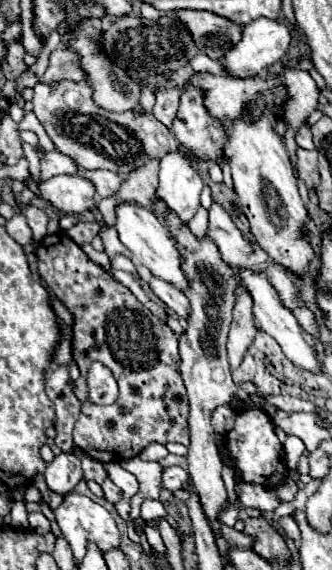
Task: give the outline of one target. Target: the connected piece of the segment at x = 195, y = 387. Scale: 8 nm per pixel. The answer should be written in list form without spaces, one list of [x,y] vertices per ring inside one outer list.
[[[156,214],[164,226],[168,226],[168,236],[184,250],[184,274],[192,278],[192,290],[184,290],[192,306],[192,314],[186,318],[186,328],[180,334],[180,374],[184,378],[184,386],[188,390],[188,428],[190,428],[190,446],[188,446],[188,474],[194,482],[194,490],[200,496],[200,504],[204,514],[210,520],[210,526],[216,534],[216,544],[222,554],[230,550],[226,540],[218,536],[218,528],[222,526],[216,522],[220,510],[228,498],[224,482],[222,482],[222,460],[218,456],[218,434],[212,426],[212,414],[216,408],[226,406],[232,396],[236,394],[236,384],[230,376],[230,366],[226,358],[226,334],[232,322],[232,306],[236,306],[236,278],[232,278],[232,268],[220,258],[216,244],[210,238],[198,238],[190,232],[188,226],[180,226],[180,218],[164,218],[164,214]]]

